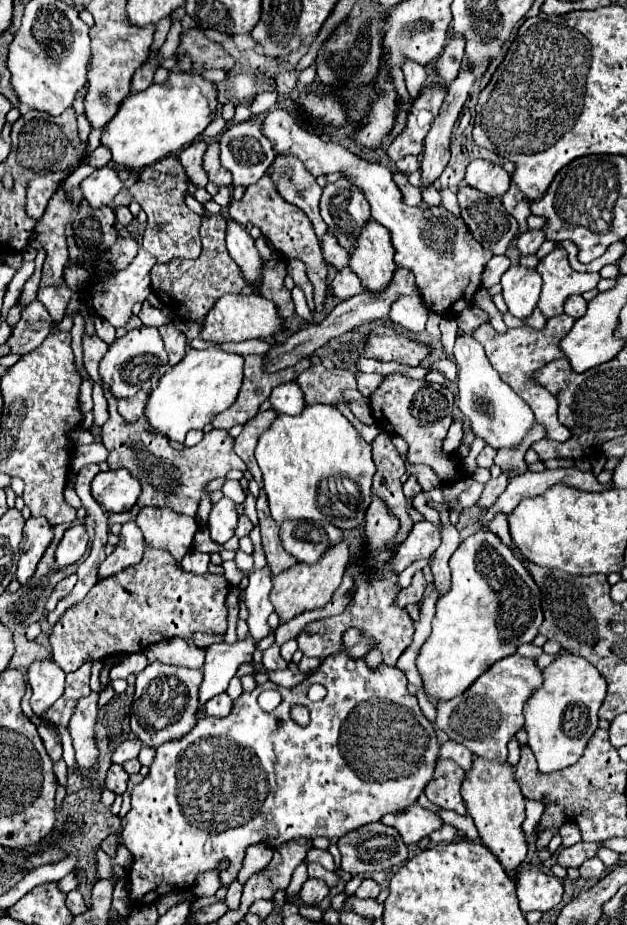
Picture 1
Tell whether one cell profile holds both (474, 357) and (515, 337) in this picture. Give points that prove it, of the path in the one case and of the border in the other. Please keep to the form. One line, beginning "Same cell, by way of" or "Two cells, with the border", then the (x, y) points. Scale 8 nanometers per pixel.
Two cells, with the border (471, 335), (484, 347), (490, 364), (497, 370), (500, 378), (506, 384), (509, 384), (510, 388), (530, 406), (535, 416)

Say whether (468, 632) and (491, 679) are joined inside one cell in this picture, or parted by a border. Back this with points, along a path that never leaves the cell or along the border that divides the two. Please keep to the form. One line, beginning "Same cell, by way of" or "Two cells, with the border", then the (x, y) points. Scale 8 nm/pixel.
Two cells, with the border (437, 701), (449, 700), (463, 694), (494, 662), (516, 653)

